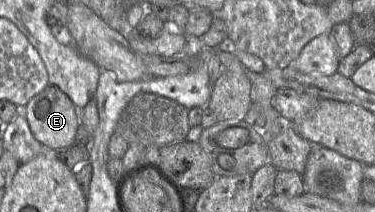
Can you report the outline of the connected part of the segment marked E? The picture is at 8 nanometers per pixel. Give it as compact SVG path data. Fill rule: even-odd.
M48 84L24 106L30 129L44 148L66 149L76 143L80 110L58 87Z

